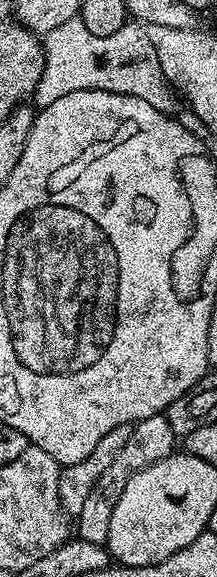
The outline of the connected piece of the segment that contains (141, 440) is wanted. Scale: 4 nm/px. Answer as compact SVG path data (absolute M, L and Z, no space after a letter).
M157 413L143 421L133 422L133 426L132 435L128 435L128 443L124 443L120 455L116 455L116 459L112 459L112 467L108 467L108 471L104 471L104 475L100 475L96 487L92 487L92 492L88 494L88 499L84 502L84 511L80 511L80 515L76 519L77 540L105 545L108 539L108 523L112 523L112 510L116 508L116 502L119 501L128 479L132 479L132 475L136 475L140 471L144 471L144 467L152 467L152 463L175 452L176 438L172 431L172 423L168 423L165 415Z

